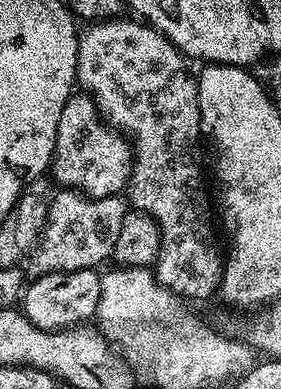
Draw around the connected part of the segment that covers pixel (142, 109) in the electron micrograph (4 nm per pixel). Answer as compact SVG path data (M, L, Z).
M118 17L116 19L102 19L93 21L88 24L89 27L80 32L77 41L77 82L76 86L80 88L84 94L92 99L93 104L97 106L97 114L104 122L108 123L114 131L128 137L131 140L131 146L135 152L133 157L133 172L129 177L129 185L127 188L127 203L134 211L142 211L144 215L150 215L157 223L157 227L161 231L161 251L157 255L155 264L155 274L157 280L173 292L174 295L182 300L189 299L205 299L208 295L216 296L221 285L221 274L225 272L223 262L223 247L217 244L217 231L213 228L213 215L209 212L209 199L205 196L205 179L201 176L201 142L203 136L201 134L201 118L199 117L199 93L197 92L197 80L185 67L181 67L183 56L164 35L160 35L154 27L149 26L144 21L138 21L136 18L125 19L126 17Z

